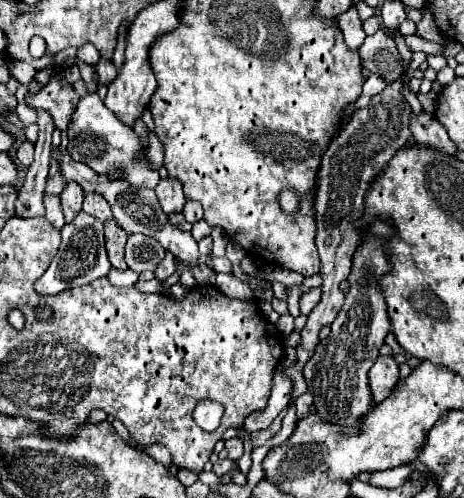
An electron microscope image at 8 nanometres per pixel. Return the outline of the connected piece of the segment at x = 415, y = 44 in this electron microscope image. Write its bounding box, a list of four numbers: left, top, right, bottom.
[404,36,444,54]

